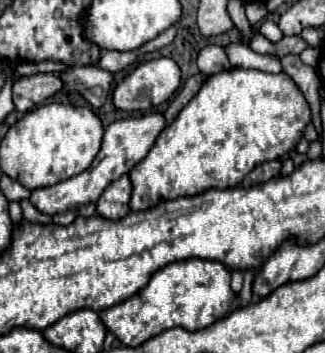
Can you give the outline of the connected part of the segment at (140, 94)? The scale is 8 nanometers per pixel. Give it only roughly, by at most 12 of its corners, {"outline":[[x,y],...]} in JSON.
{"outline":[[169,57],[133,69],[115,89],[123,111],[169,101],[181,71]]}

